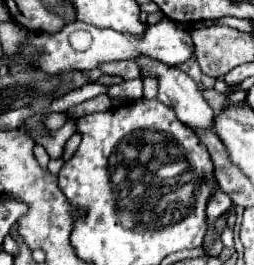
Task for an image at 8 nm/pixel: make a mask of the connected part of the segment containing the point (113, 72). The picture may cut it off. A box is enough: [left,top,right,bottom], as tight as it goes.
[100,60,140,80]

